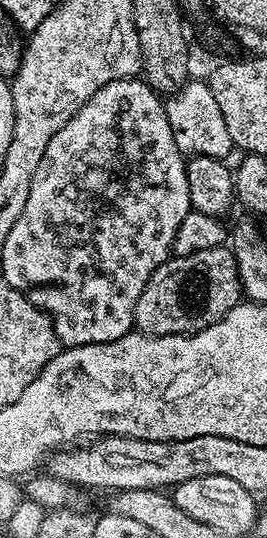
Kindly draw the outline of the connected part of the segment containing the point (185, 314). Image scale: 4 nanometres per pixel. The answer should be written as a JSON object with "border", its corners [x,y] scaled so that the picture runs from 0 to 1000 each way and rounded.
{"border":[[[861,457],[753,463],[753,470],[655,474],[607,489],[558,515],[543,537],[528,537],[528,552],[513,552],[506,569],[498,608],[543,623],[734,623],[753,612],[828,597],[828,589],[843,589],[843,582],[858,582],[858,574],[873,574],[899,559],[888,485]]]}

